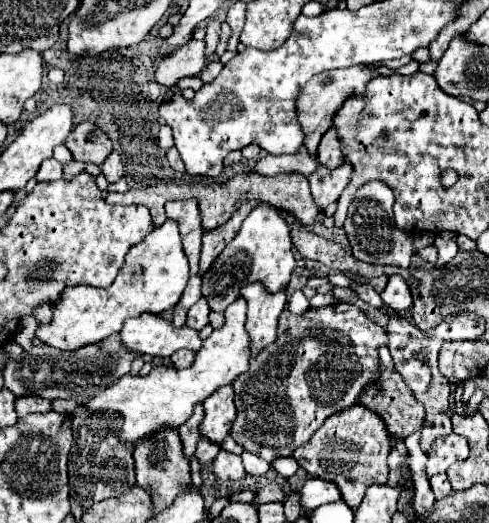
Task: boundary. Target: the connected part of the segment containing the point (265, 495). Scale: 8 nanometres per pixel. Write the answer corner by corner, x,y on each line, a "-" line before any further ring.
268,484
268,486
264,486
264,488
260,488
260,490
256,492
254,506
260,506
260,504
264,504
264,502
284,502
284,498
286,498
286,494
282,492
280,486

